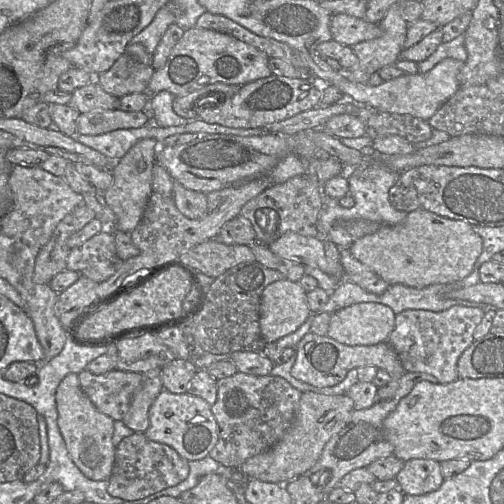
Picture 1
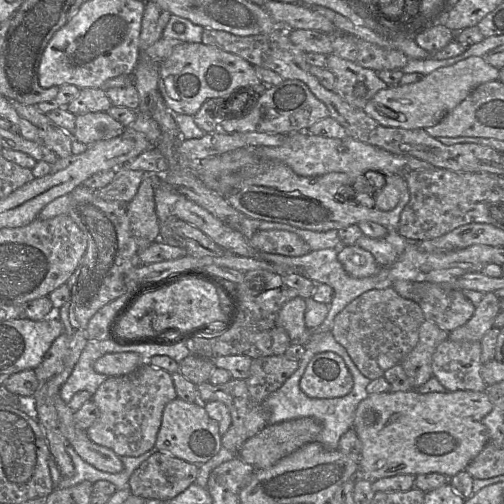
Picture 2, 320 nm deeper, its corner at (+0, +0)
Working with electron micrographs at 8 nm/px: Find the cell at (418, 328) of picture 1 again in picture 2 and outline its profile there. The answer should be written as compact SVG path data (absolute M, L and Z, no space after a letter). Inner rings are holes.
M452 341L440 343L432 356L433 376L447 391L469 390L484 392L487 385L481 377L481 341Z

